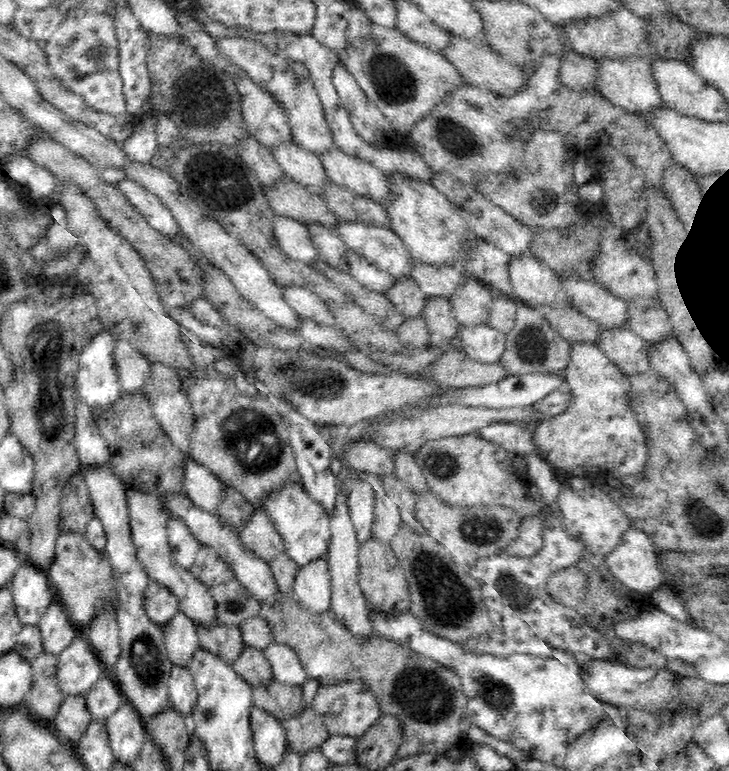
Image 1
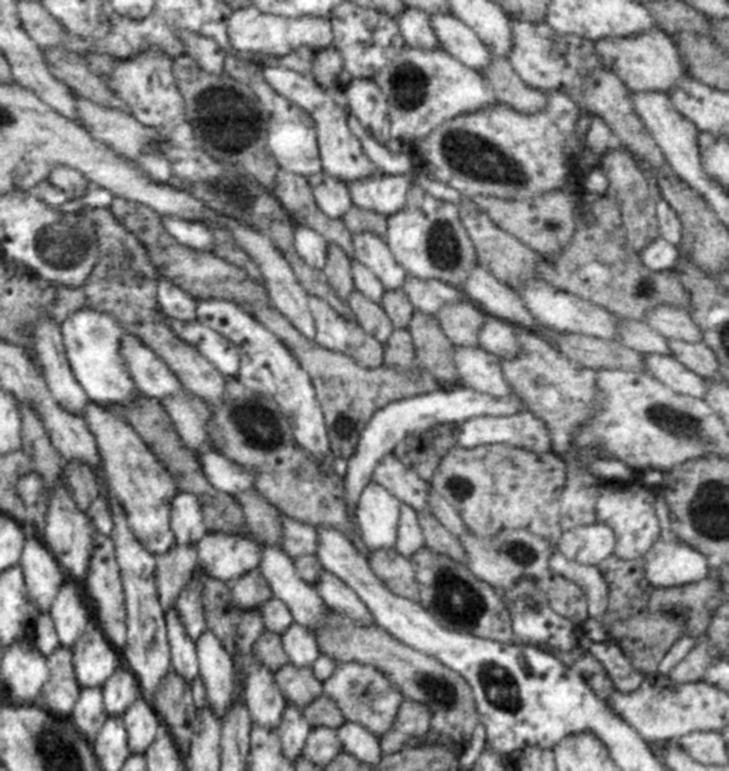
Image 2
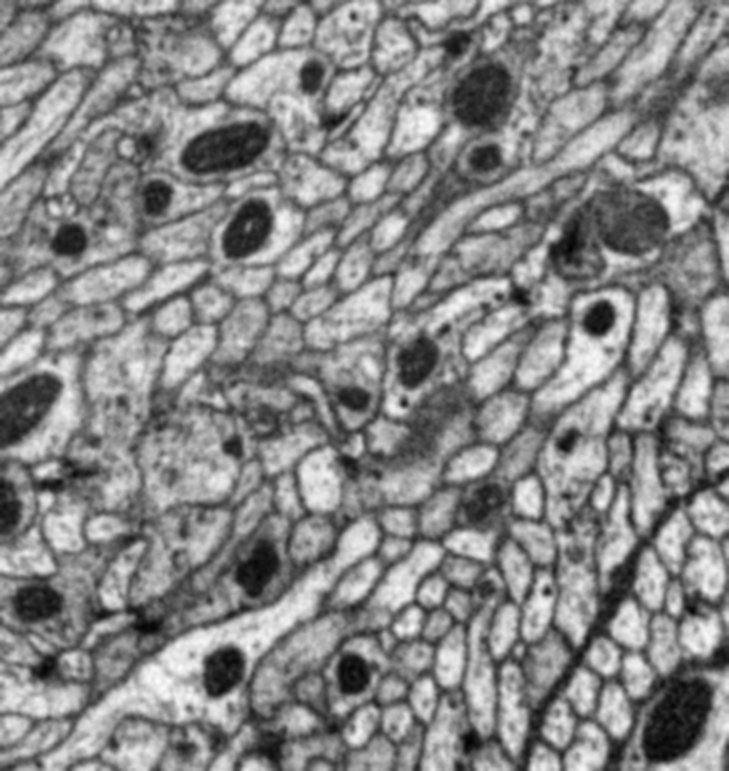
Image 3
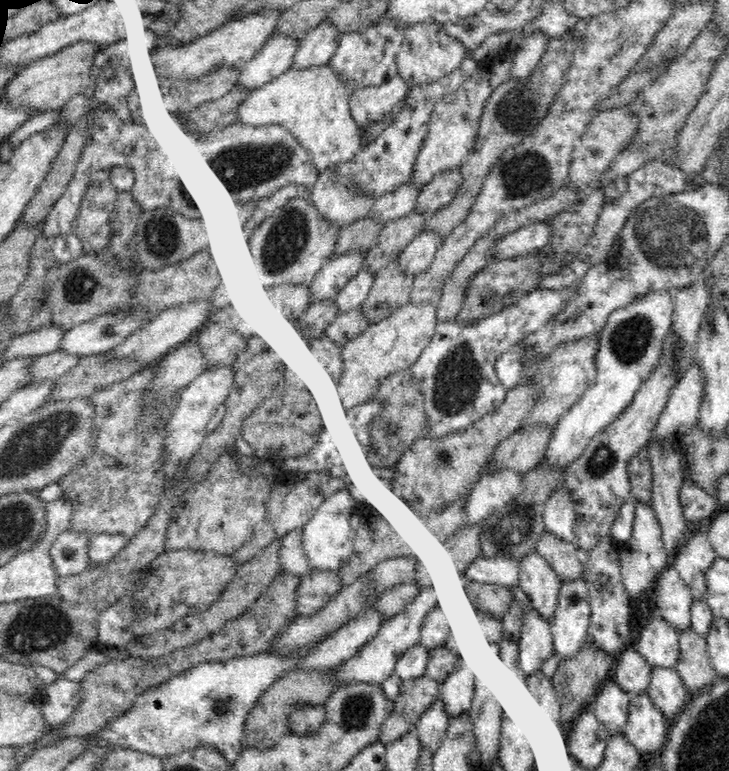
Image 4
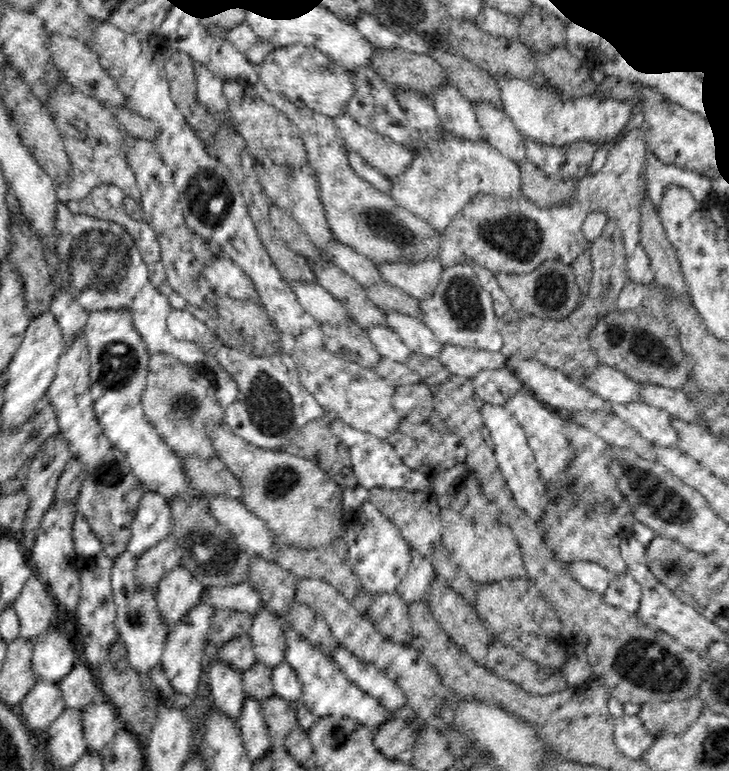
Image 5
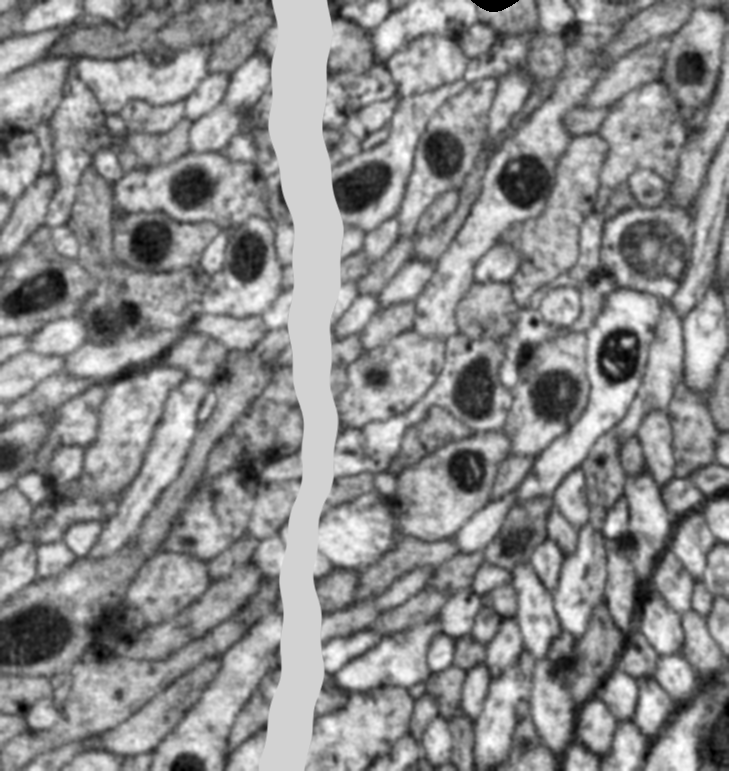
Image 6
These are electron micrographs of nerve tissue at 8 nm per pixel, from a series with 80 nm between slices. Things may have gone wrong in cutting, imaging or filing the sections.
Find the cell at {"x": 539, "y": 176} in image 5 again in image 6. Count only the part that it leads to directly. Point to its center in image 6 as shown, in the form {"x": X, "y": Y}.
{"x": 138, "y": 150}

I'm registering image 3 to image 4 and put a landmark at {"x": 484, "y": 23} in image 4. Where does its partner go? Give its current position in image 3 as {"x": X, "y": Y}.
{"x": 448, "y": 13}

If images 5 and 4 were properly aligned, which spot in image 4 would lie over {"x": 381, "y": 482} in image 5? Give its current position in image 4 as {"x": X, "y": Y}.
{"x": 328, "y": 472}

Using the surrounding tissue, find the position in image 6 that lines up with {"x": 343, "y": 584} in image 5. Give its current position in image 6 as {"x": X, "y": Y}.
{"x": 394, "y": 562}

